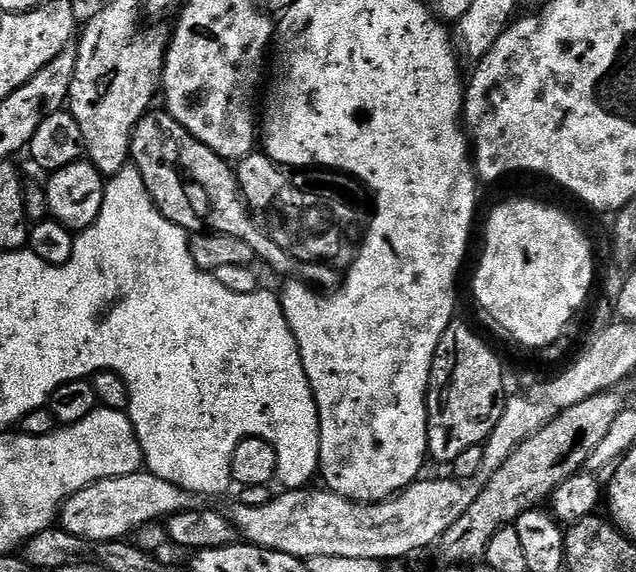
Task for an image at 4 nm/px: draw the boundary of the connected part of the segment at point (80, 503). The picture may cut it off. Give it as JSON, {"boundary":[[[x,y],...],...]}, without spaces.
{"boundary":[[[139,472],[100,480],[76,492],[62,503],[60,526],[72,536],[85,538],[90,544],[117,542],[133,535],[144,526],[169,519],[172,514],[193,510],[195,506],[195,495],[188,493],[184,488],[168,484],[168,480],[160,480],[160,476],[155,474]]]}

